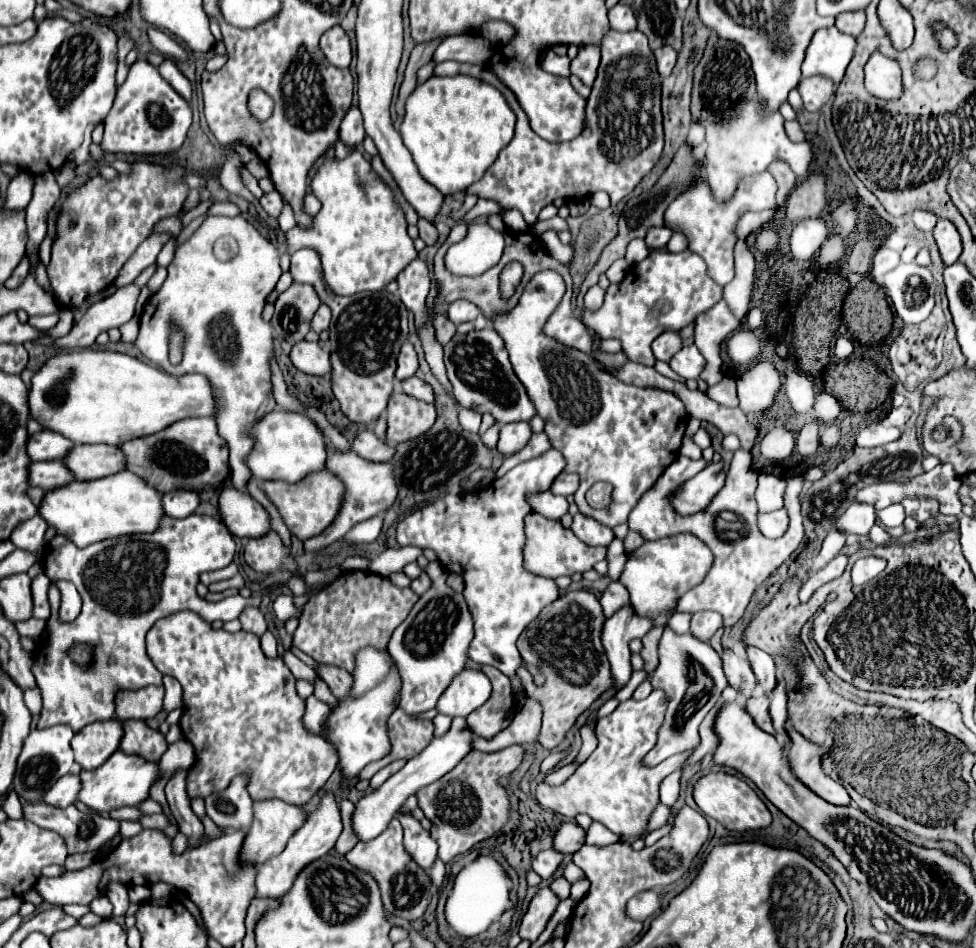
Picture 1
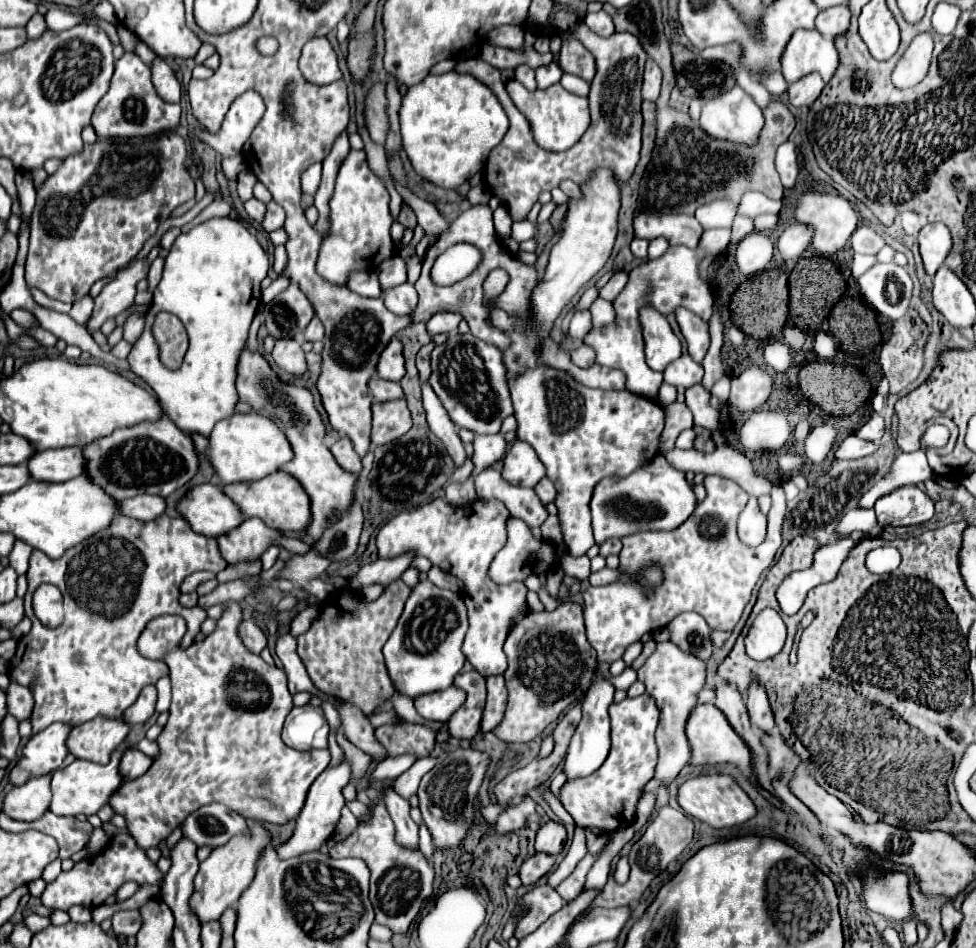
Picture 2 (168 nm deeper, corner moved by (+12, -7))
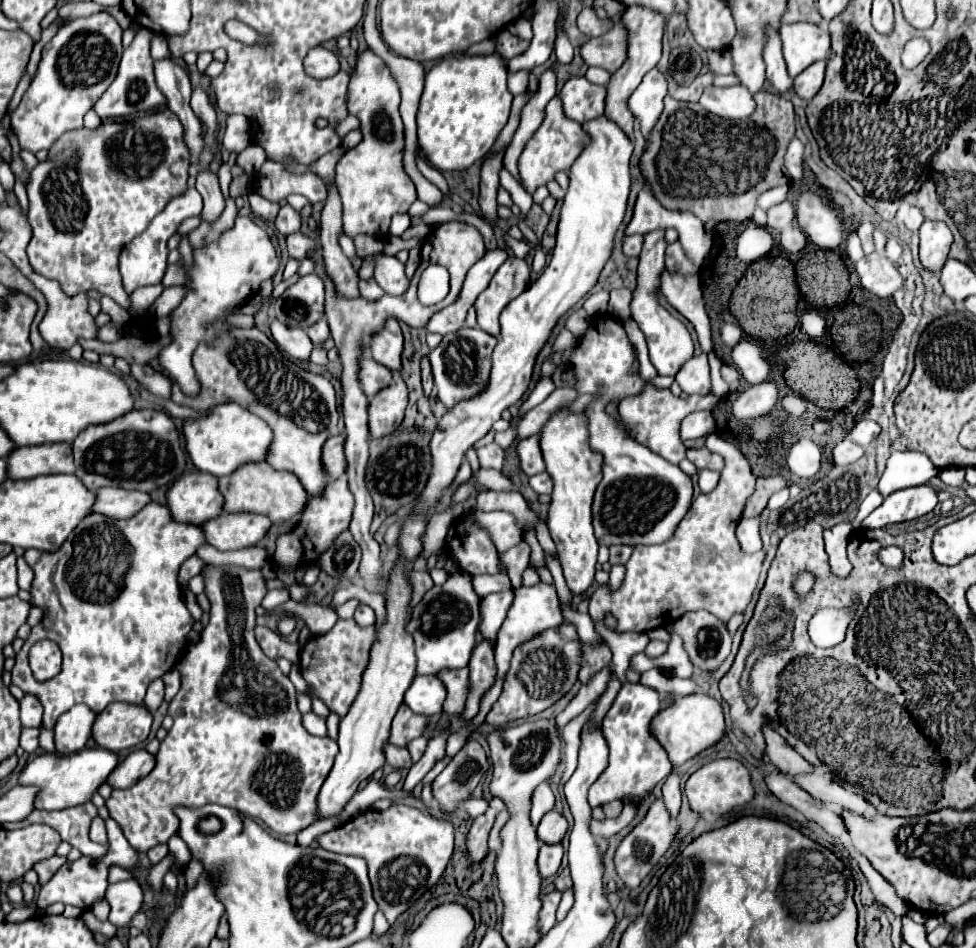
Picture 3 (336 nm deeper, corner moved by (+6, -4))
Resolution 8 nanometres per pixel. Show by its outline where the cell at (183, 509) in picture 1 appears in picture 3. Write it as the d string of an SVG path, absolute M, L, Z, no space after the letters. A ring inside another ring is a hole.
M100 488L96 492L94 512L110 518L130 518L140 512L152 498L146 492L122 492L120 488Z

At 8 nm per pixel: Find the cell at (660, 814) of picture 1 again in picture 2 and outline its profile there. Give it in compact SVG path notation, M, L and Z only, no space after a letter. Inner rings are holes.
M586 855L578 865L576 865L576 869L570 873L570 877L566 877L558 887L556 887L556 891L560 893L560 897L564 899L564 901L572 901L572 899L576 899L578 897L578 893L584 889L584 881L586 881L586 873L590 871L590 867L592 867L592 863L596 861L596 855Z

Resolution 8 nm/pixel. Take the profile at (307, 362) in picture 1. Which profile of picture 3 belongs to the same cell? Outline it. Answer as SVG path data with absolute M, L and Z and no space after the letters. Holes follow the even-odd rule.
M274 320L270 324L270 332L272 332L276 346L285 356L294 358L294 360L308 360L310 358L314 344L304 330L288 328L282 322Z

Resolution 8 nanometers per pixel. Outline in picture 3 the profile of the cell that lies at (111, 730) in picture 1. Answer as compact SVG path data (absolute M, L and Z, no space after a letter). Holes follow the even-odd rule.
M112 702L102 714L96 716L92 726L92 738L98 746L120 752L132 748L148 738L152 726L152 714L144 706Z

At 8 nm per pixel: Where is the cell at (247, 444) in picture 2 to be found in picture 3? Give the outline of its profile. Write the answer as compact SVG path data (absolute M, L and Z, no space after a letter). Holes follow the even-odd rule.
M220 404L216 406L210 416L198 420L184 422L184 436L186 436L186 450L194 466L202 472L208 472L216 478L228 476L244 464L252 462L266 462L270 454L270 444L274 438L272 428L246 408L238 404Z

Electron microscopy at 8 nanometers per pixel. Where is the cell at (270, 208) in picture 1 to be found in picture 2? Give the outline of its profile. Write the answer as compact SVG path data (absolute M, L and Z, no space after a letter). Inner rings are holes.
M274 201L268 203L268 213L266 213L266 219L264 219L262 227L264 227L268 233L284 227L284 209L282 209L278 203L274 203Z

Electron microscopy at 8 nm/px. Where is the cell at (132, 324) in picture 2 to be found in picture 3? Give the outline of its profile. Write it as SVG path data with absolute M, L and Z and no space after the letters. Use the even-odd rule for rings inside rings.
M164 108L162 112L114 122L106 120L96 130L80 128L76 132L68 132L50 148L48 162L40 162L30 172L30 184L26 186L30 198L28 222L32 226L32 240L28 244L28 258L34 268L44 278L56 280L68 296L76 296L80 292L98 290L104 296L110 296L118 302L132 318L146 318L152 324L152 316L146 310L134 310L130 296L122 288L122 278L118 272L118 256L128 242L140 236L152 222L152 218L166 208L166 204L182 196L186 192L188 182L188 166L190 156L184 144L184 128L170 112Z

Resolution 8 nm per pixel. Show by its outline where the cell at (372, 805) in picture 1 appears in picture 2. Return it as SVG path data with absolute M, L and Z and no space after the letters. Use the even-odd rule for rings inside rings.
M394 685L393 688L394 694L390 701L392 701L392 705L394 705L394 711L396 711L402 719L412 721L412 723L424 723L424 725L430 725L430 727L434 727L434 729L440 729L440 723L434 723L434 721L426 721L426 719L422 719L422 717L416 713L416 709L414 709L412 699L406 699L406 695L400 695L400 693L396 691Z

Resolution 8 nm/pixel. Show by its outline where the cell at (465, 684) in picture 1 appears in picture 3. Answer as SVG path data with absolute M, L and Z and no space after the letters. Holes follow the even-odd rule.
M416 676L404 696L404 702L412 708L412 712L424 716L440 714L444 700L446 686L436 676Z

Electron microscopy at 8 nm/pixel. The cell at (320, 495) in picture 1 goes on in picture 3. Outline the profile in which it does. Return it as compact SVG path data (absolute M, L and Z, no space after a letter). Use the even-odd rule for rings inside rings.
M246 464L246 468L238 468L234 476L222 476L220 492L224 494L224 500L226 500L226 512L264 514L274 524L298 516L308 502L308 494L302 488L300 480L290 472L274 470L270 464Z

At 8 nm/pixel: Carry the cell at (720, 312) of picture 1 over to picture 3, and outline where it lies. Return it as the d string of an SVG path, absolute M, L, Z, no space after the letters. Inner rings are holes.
M664 270L660 292L666 296L666 300L684 316L690 320L698 334L698 342L702 346L702 352L712 350L712 332L710 332L710 318L704 316L704 300L700 290L700 280L692 276L674 276Z

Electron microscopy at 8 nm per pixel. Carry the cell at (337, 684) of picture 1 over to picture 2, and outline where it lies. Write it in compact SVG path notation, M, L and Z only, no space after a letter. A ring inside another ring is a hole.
M344 703L338 709L338 713L340 713L340 719L342 719L344 735L350 743L354 743L364 753L368 753L374 759L374 763L380 763L380 761L388 759L388 751L384 751L382 743L374 739L374 727L370 725L366 715L358 707L352 707L350 703Z

